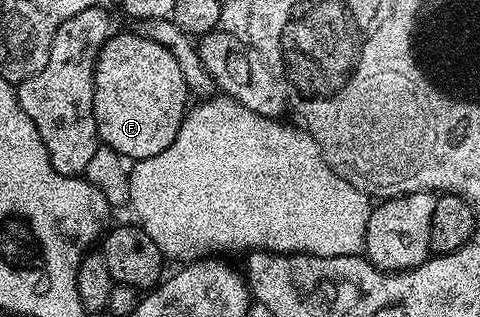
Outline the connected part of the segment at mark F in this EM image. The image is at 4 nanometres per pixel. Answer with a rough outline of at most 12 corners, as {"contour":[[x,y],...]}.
{"contour":[[111,34],[94,66],[98,138],[123,160],[176,141],[176,57]]}

